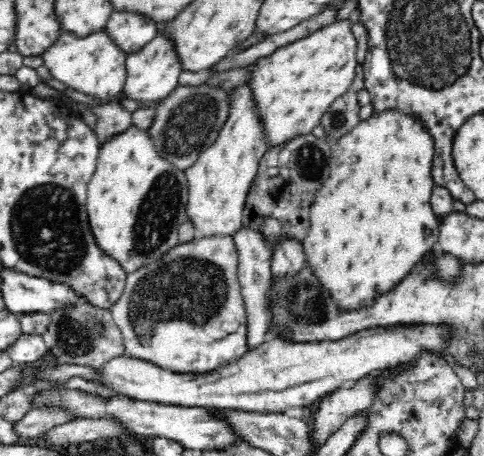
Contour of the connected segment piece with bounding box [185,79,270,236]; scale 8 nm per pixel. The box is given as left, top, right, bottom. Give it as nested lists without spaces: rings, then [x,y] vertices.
[[[247,79],[227,92],[227,118],[217,137],[185,170],[189,186],[187,220],[192,222],[197,235],[232,236],[242,226],[249,188],[269,148],[270,141],[260,117],[260,107]]]

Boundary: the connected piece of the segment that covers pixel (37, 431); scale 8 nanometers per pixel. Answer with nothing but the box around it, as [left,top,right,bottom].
[12,408,76,438]

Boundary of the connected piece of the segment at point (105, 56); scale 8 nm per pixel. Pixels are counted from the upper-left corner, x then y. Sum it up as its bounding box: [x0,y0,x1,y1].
[41,28,127,104]

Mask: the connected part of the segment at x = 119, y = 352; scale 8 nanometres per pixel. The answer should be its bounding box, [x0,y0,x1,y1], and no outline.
[42,301,126,370]

